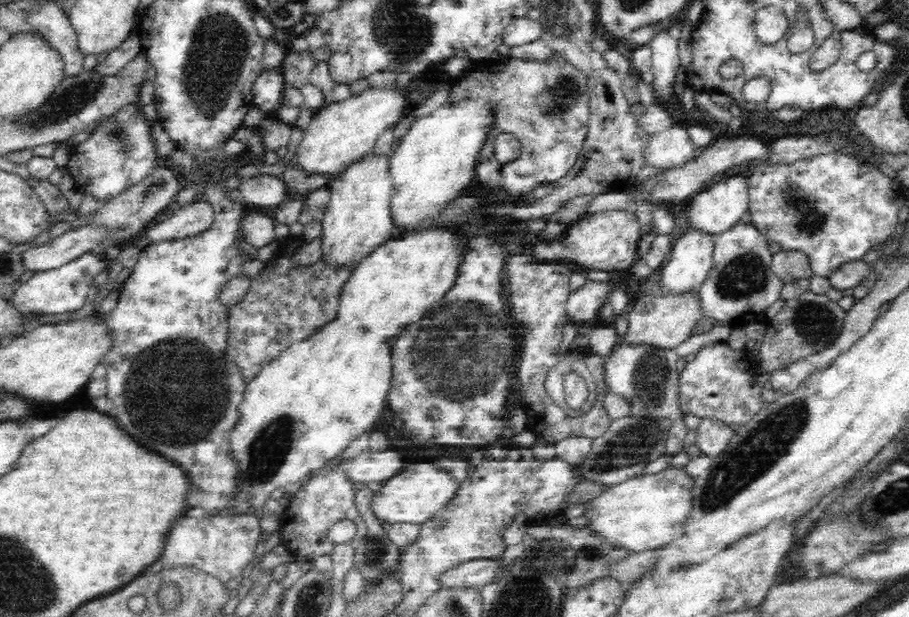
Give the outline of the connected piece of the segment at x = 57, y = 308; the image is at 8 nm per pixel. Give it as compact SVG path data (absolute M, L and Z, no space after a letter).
M92 250L83 252L56 268L32 274L26 282L13 289L14 294L10 300L23 312L64 314L64 312L78 310L86 304L86 294L94 282L94 277L110 265L106 257L93 254Z

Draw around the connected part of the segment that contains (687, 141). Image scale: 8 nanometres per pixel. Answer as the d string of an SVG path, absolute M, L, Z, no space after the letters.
M682 123L660 134L654 134L647 150L647 160L658 166L681 167L700 155L702 148L692 140Z

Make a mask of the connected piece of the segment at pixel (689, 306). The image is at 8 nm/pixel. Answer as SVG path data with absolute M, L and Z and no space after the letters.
M695 293L681 297L646 295L634 301L625 316L628 320L628 329L624 335L618 335L616 347L650 345L670 349L674 349L686 339L692 324L701 317Z

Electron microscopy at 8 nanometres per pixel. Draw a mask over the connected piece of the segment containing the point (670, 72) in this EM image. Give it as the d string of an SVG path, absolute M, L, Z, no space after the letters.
M662 30L649 45L653 48L652 69L654 80L652 86L659 97L668 100L671 96L671 85L675 81L676 70L679 66L679 46L680 42L674 36L670 36L668 31Z

